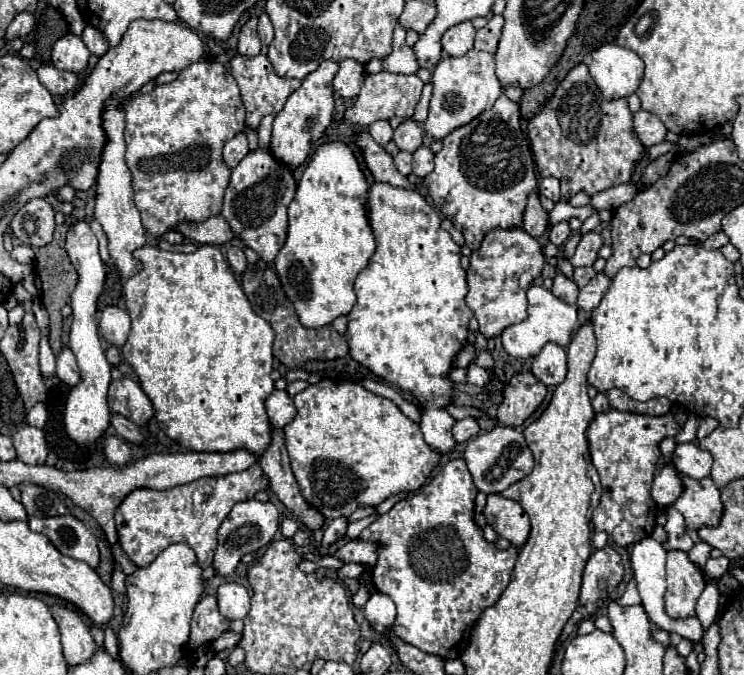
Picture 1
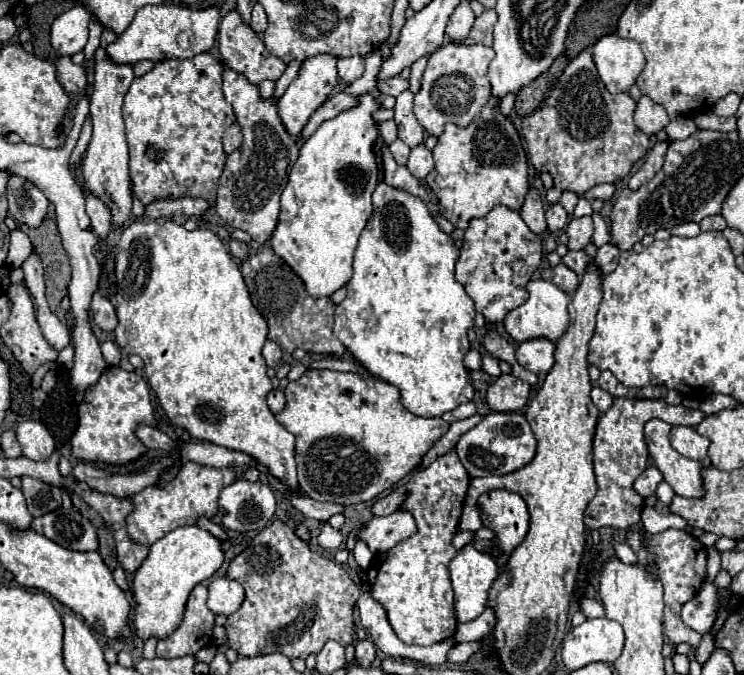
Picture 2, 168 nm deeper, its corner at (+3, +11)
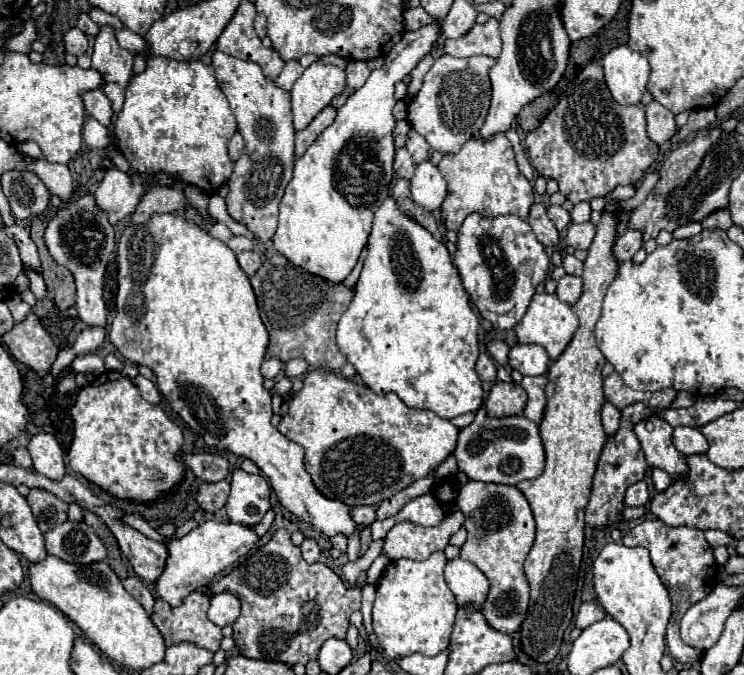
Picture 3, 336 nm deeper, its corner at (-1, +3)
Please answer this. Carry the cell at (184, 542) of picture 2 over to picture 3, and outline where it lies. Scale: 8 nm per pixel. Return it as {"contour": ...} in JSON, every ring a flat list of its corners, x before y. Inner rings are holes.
{"contour":[[208,520,200,524,198,528,194,528,192,532,188,532,178,540,170,540,166,546,168,558,166,558,164,572,154,582,156,598,164,600,166,604,172,604,172,608,180,606,190,592,204,588,206,584,212,584,216,574,220,574,224,568,234,564,256,542,258,542,258,536,252,532,252,528,246,528,234,522,216,522,216,520]]}

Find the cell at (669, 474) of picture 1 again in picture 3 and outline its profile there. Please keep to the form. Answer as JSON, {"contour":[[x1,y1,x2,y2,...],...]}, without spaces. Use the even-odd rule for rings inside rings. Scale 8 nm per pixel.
{"contour":[[644,480,632,484,626,492,626,498,624,498,624,504,626,506,644,506,646,502,650,500,650,494,648,494,648,484]]}

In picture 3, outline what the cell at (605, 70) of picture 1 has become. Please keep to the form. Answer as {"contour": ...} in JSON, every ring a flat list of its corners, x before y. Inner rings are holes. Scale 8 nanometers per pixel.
{"contour":[[616,46,602,58,602,66,612,98,618,104,638,104,650,76,648,60,628,46]]}

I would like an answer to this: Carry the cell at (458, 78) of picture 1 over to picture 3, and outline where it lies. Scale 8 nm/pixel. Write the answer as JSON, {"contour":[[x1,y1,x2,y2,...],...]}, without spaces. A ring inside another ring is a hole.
{"contour":[[444,54,428,70,420,92,408,104,408,122,428,140,432,150,442,154,458,152,462,144,482,128,490,106,488,70,494,64,496,60,490,56,454,58]]}

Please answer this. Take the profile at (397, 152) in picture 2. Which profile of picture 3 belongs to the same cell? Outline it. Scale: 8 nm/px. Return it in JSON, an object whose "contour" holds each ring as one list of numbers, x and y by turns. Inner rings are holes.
{"contour":[[398,148,396,156,394,156,394,170,396,170,396,174,400,178,410,180,412,174,414,174,414,168,416,168,416,164,414,164,410,152,406,148]]}

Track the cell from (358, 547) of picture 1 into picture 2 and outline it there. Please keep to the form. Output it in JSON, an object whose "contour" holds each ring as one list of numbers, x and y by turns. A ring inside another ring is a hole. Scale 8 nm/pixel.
{"contour":[[396,510,388,516,374,516,364,526,360,538,374,554,378,554,408,540,412,534,416,534,414,516,408,510]]}

